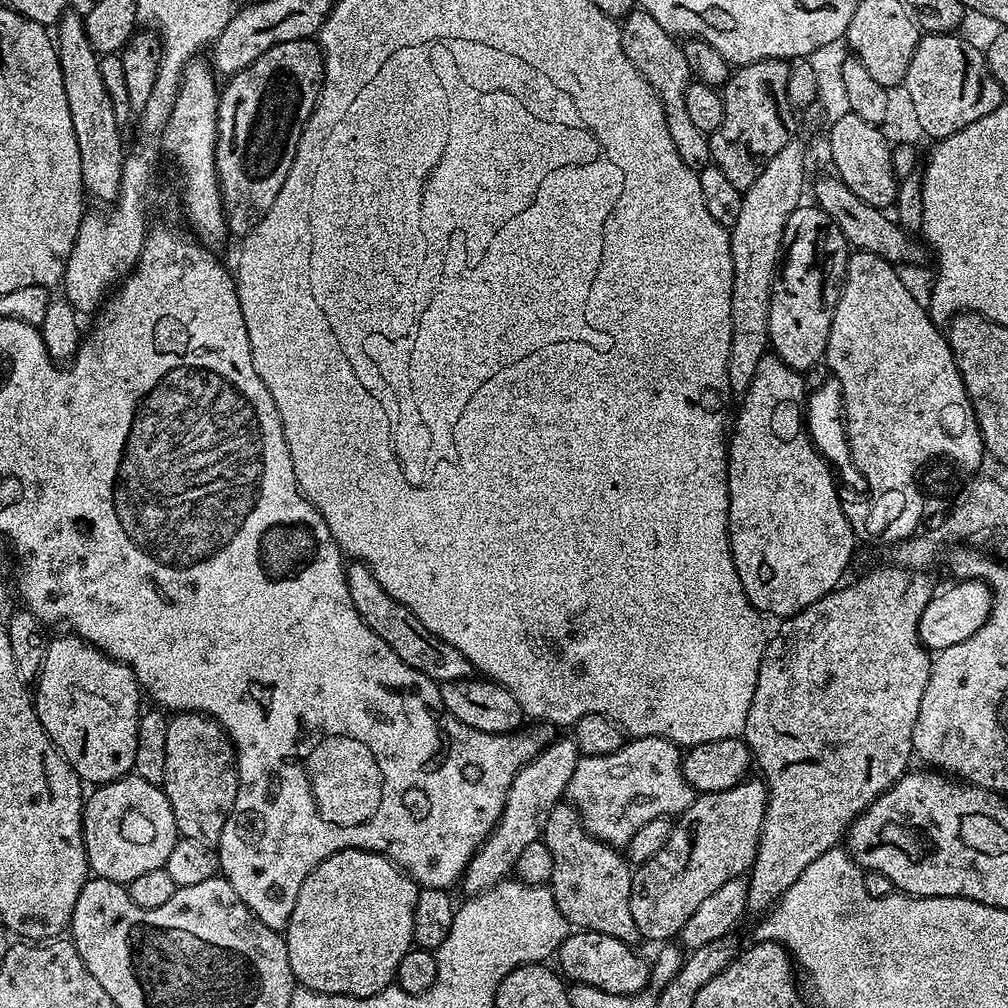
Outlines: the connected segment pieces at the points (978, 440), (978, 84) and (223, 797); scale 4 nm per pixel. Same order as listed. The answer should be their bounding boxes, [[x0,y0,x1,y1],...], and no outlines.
[[826,250,986,545],[902,32,1006,141],[162,712,238,849]]

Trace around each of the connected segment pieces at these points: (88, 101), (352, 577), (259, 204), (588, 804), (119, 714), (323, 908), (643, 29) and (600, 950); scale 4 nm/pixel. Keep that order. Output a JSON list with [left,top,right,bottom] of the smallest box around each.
[[54,11,124,201],[344,563,473,682],[216,38,324,238],[567,736,694,846],[34,634,142,786],[283,848,421,996],[620,10,712,170],[558,930,650,995]]

